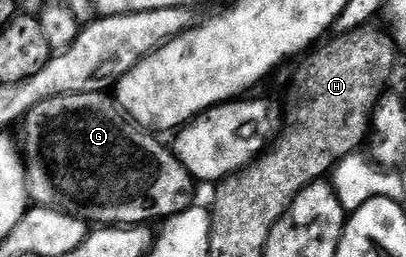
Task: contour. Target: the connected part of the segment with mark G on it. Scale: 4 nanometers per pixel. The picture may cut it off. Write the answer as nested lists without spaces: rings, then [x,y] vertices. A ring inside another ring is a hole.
[[[97,91],[96,93],[68,93],[67,95],[53,95],[40,105],[36,105],[21,120],[22,143],[20,139],[20,154],[24,160],[26,169],[26,193],[31,204],[39,207],[50,207],[64,215],[74,215],[77,219],[85,219],[87,224],[101,225],[103,228],[117,227],[119,225],[150,225],[153,219],[164,219],[170,221],[195,202],[194,187],[196,180],[188,173],[188,169],[181,163],[178,156],[174,154],[169,146],[161,143],[157,134],[151,133],[147,128],[138,126],[133,119],[127,115],[126,110],[118,103],[113,94]]]

